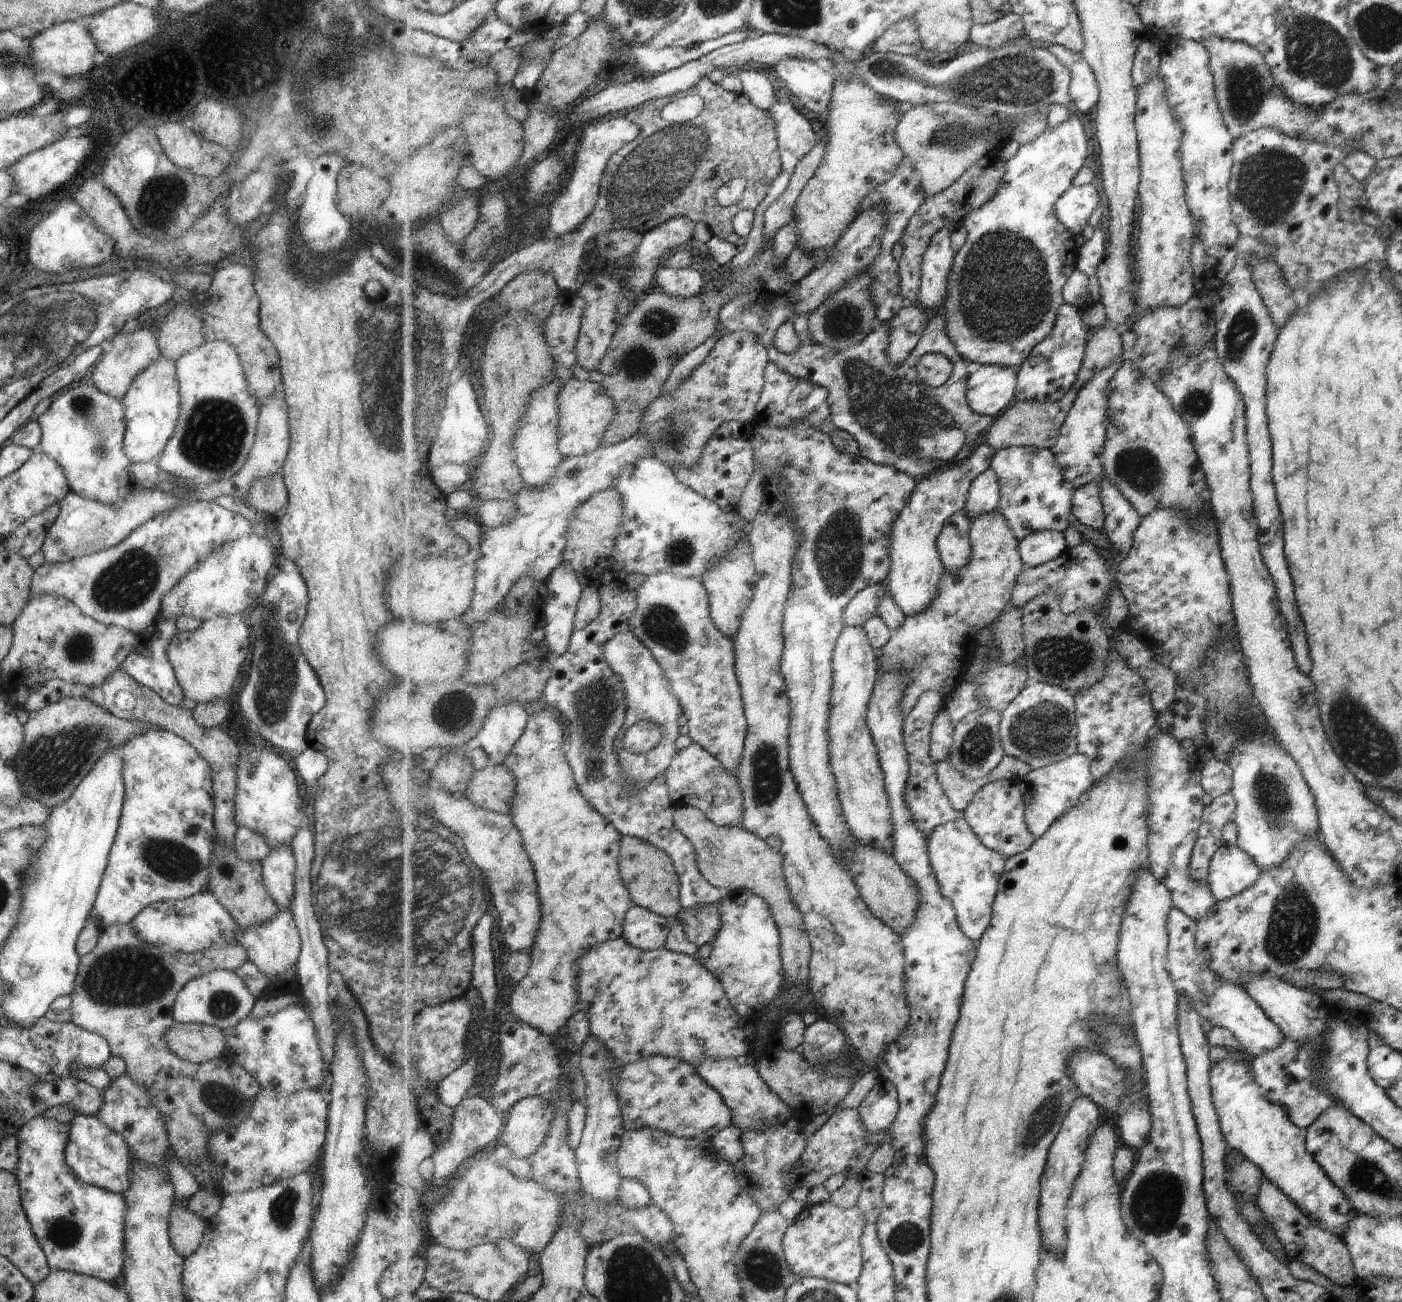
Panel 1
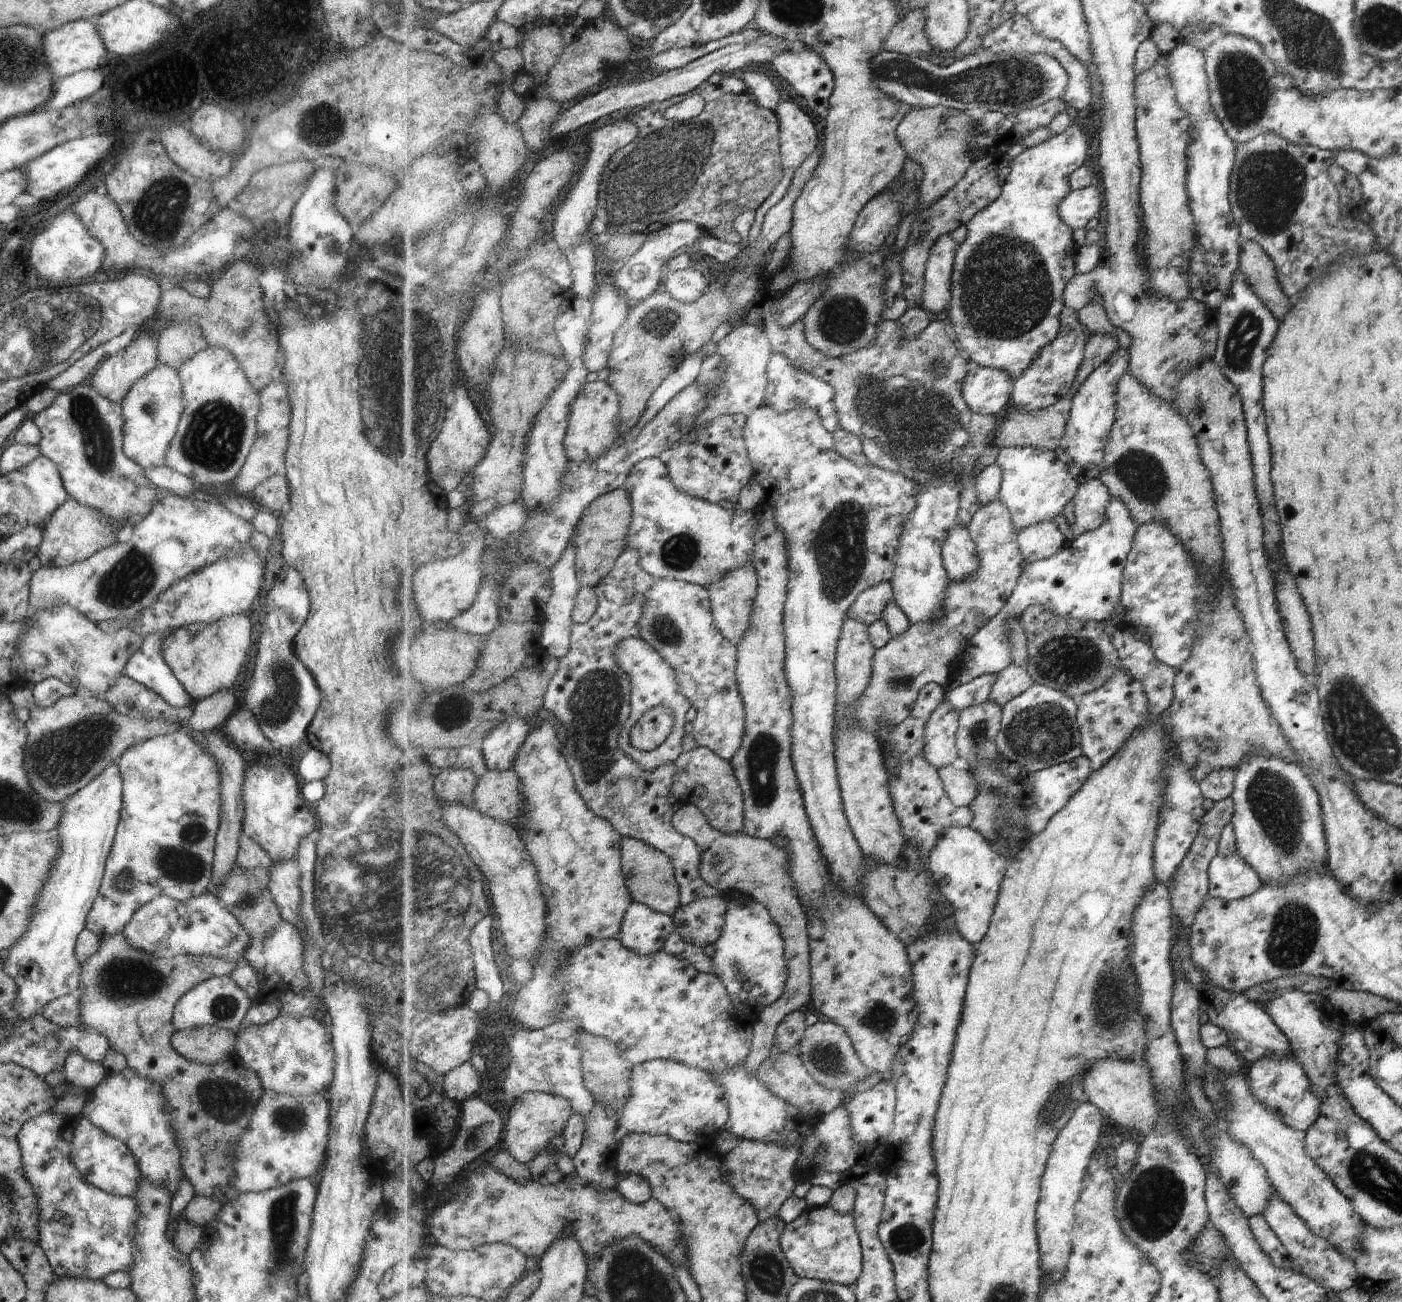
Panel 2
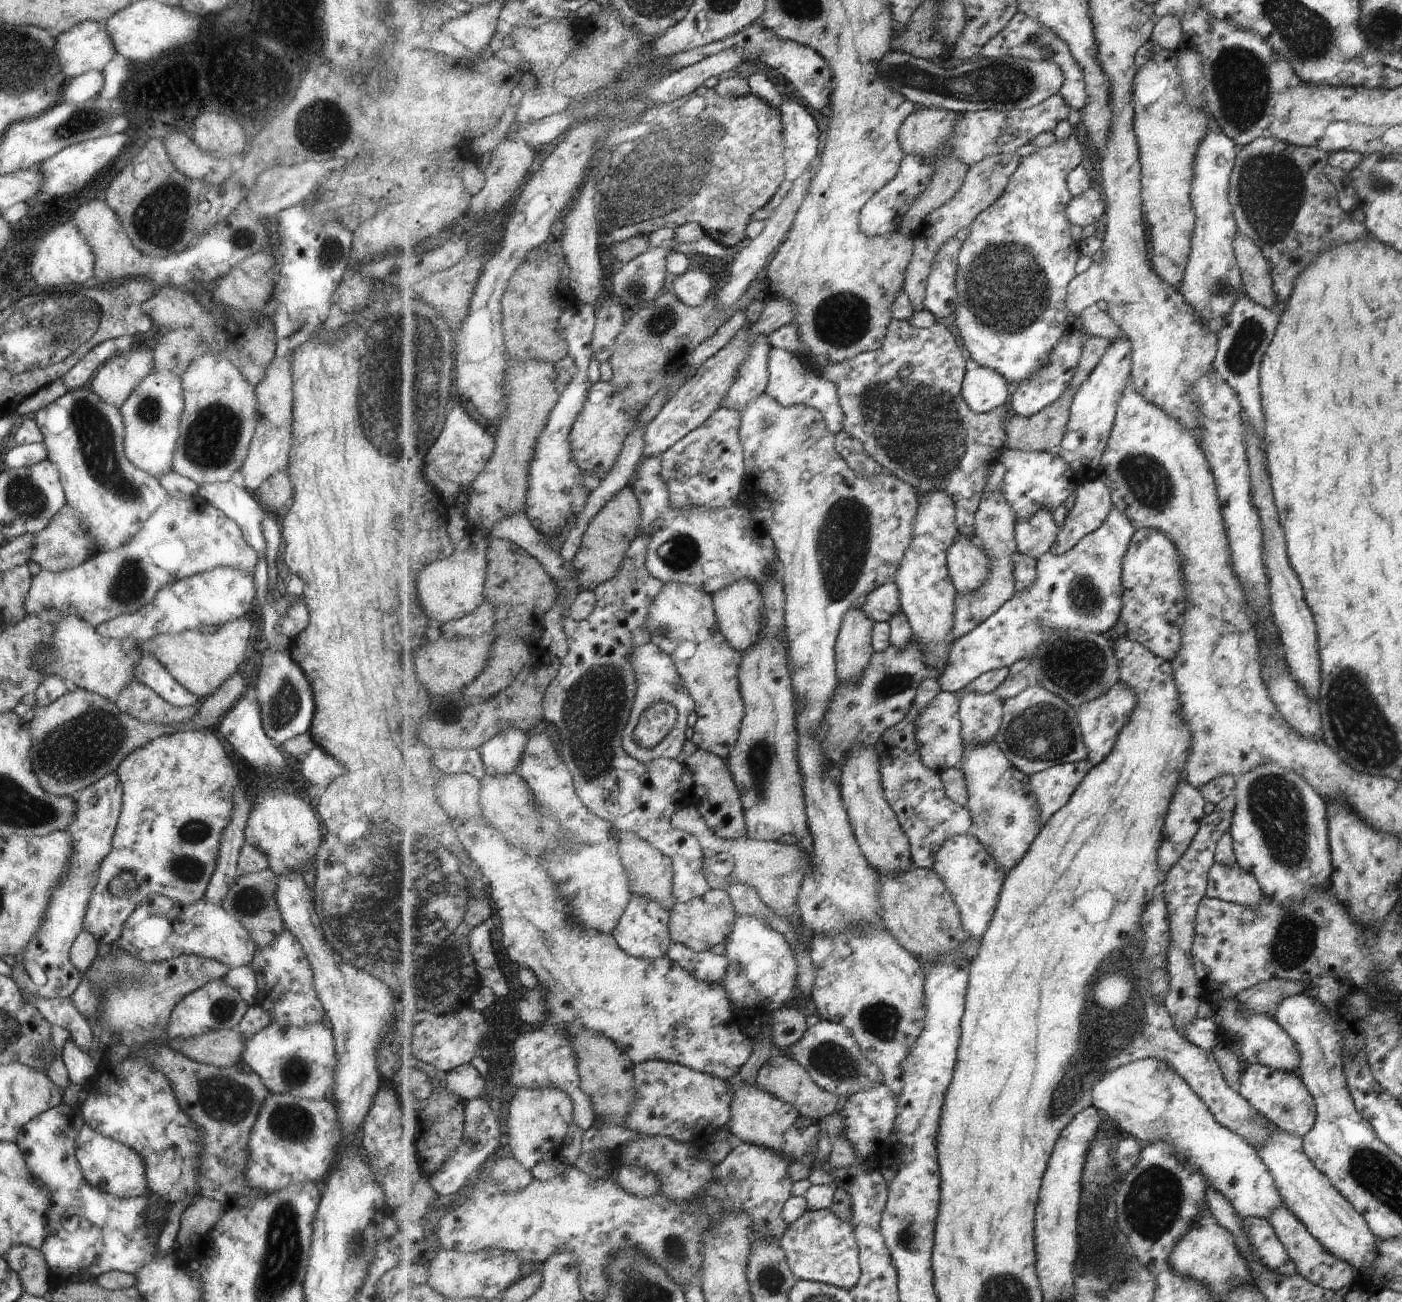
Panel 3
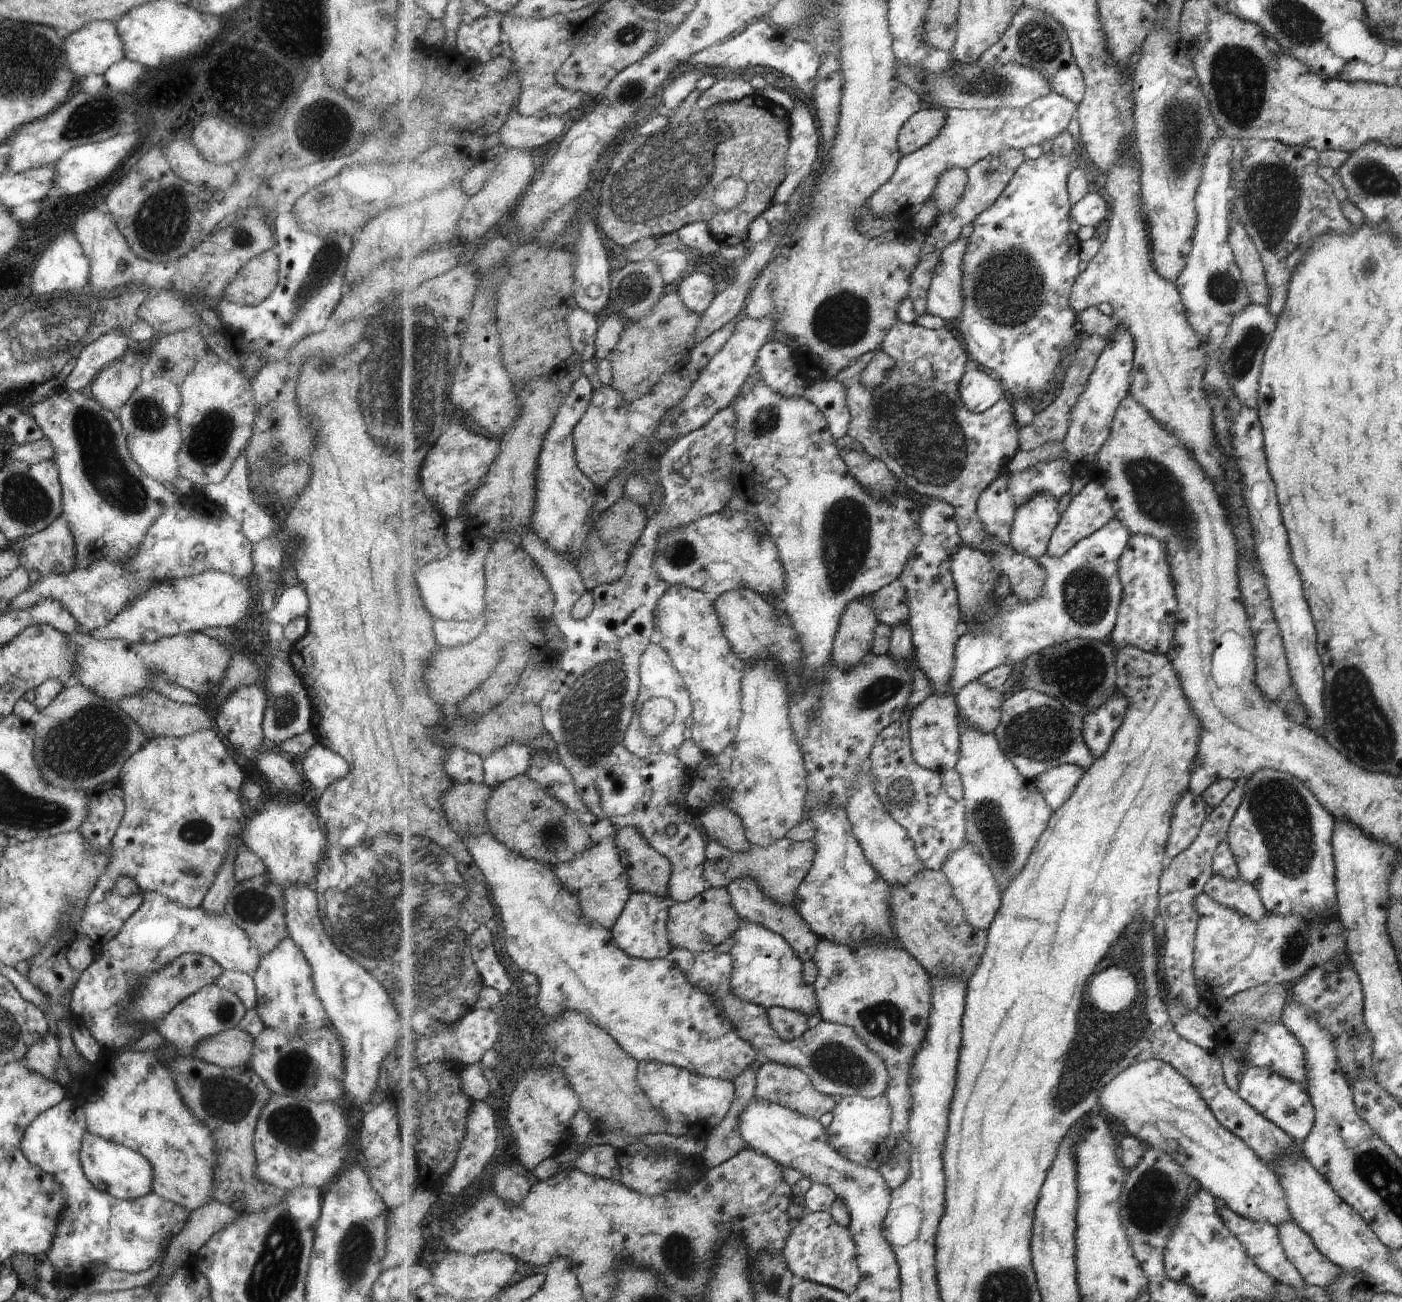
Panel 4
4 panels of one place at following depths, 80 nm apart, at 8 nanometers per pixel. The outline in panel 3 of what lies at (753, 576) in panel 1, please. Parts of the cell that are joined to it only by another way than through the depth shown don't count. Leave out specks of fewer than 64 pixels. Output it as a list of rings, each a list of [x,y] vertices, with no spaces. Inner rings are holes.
[[[745,578],[712,595],[717,622],[728,643],[741,653],[752,648],[753,644],[757,644],[757,640],[761,640],[761,634],[764,632],[765,603],[760,585],[755,580]]]

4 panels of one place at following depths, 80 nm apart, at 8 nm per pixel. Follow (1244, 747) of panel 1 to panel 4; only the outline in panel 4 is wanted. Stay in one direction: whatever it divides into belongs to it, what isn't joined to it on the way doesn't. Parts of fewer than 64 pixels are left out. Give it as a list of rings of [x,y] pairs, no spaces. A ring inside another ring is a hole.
[[[1263,768],[1244,779],[1244,783],[1245,792],[1226,834],[1227,845],[1239,866],[1241,878],[1255,886],[1264,910],[1273,915],[1299,914],[1305,920],[1335,915],[1332,909],[1336,894],[1331,852],[1332,817],[1297,778],[1285,772]]]

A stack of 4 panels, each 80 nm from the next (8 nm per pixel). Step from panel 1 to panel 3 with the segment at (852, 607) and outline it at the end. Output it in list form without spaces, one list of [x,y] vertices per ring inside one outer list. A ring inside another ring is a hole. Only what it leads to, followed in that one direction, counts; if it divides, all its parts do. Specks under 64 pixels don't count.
[[[895,583],[885,584],[867,595],[860,607],[874,623],[889,623],[901,611],[900,589]]]

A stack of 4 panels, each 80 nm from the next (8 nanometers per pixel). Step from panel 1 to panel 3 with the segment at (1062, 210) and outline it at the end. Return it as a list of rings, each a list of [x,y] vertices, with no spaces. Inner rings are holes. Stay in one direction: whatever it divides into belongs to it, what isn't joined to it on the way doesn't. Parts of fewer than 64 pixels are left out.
[[[1091,188],[1081,196],[1075,196],[1073,200],[1069,200],[1069,207],[1065,210],[1065,214],[1071,224],[1083,228],[1089,224],[1097,224],[1101,216],[1106,214],[1105,210],[1105,197]]]

